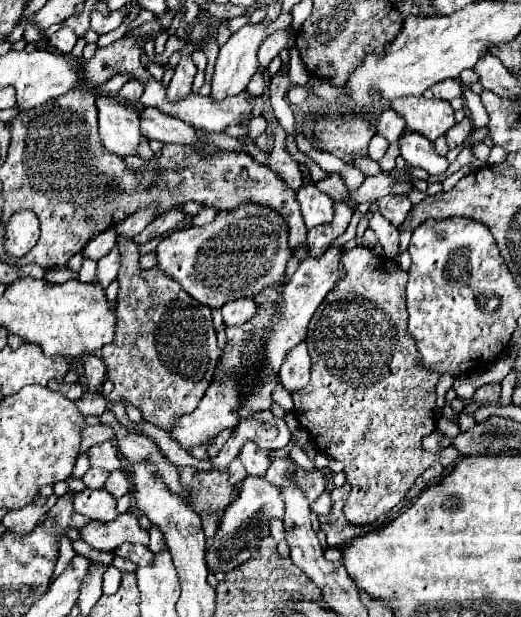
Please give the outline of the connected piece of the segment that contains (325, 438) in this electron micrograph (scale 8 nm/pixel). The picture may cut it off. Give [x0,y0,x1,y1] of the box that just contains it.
[293,246,461,526]

